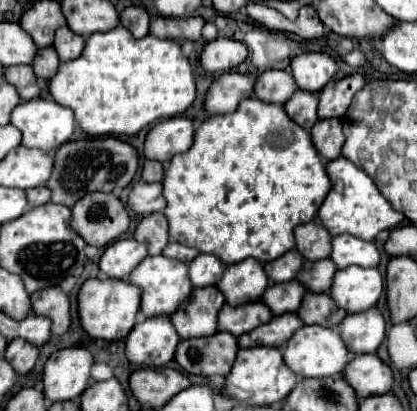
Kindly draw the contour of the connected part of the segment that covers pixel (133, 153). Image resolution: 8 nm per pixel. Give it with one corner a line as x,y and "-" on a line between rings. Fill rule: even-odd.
97,137
83,141
69,141
55,151
55,167
47,187
53,191
53,203
73,207
87,191
121,191
131,183
139,169
139,153
133,145
115,137

